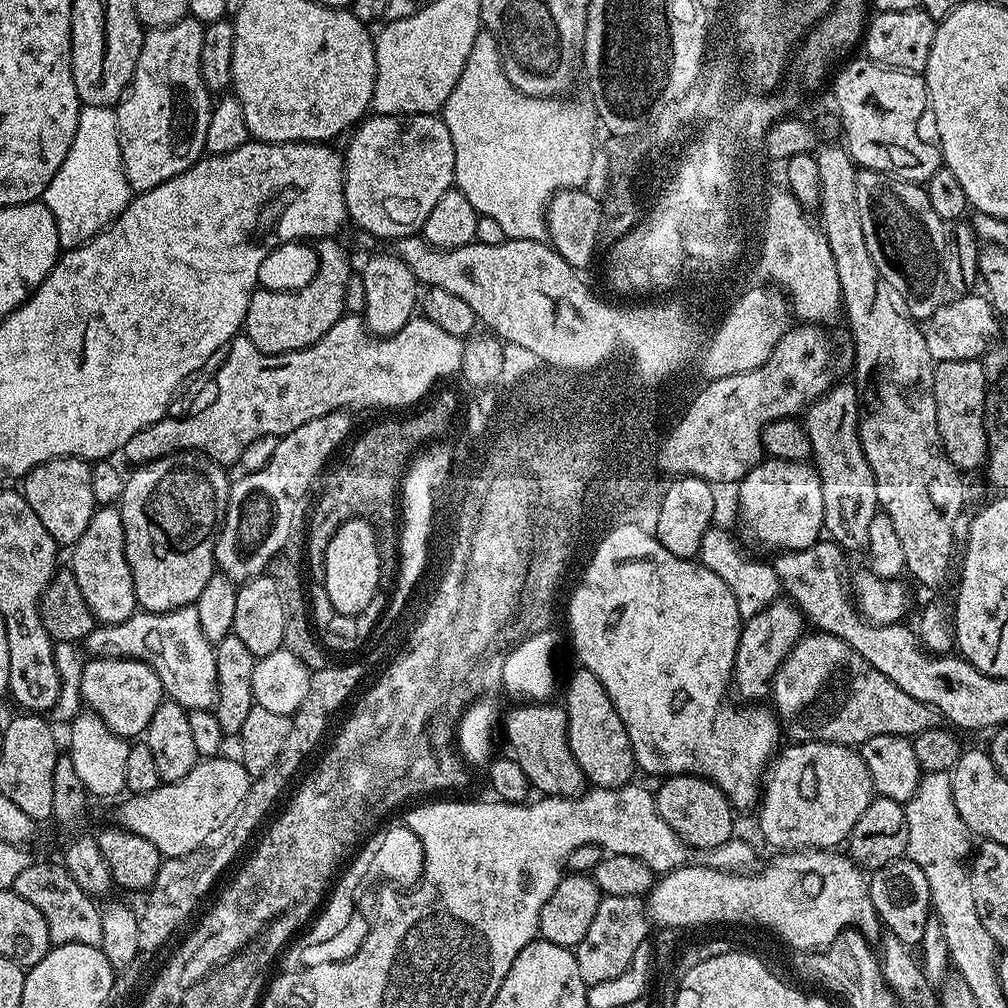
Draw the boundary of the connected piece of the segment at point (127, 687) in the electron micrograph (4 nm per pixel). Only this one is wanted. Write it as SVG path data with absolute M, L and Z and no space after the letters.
M125 657L92 658L82 670L82 698L87 711L102 718L110 730L125 738L136 738L132 736L143 735L147 731L150 718L154 718L154 710L158 710L165 695L158 674L154 674L149 664Z

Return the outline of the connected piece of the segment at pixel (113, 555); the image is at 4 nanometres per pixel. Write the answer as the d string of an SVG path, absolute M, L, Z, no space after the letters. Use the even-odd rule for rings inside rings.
M97 507L96 513L90 520L90 526L86 526L86 534L78 538L71 552L70 571L78 582L78 590L82 590L82 598L86 598L86 606L90 606L99 623L126 622L126 618L130 618L138 611L134 578L130 574L130 566L126 558L124 527L119 507Z

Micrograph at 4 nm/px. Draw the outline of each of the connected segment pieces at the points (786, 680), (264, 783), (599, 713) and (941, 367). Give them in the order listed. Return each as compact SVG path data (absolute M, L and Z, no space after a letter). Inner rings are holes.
M819 630L811 634L800 637L800 641L792 647L790 654L772 677L770 685L771 707L781 729L787 735L789 732L793 741L821 740L827 744L859 746L882 734L911 738L922 730L941 727L942 717L937 708L926 702L918 702L918 698L910 698L906 690L898 690L898 686L894 686L894 682L886 678L886 674L874 670L874 666L870 666L870 662L862 658L862 654L858 654L850 645L842 642L842 638Z
M312 704L312 716L300 716L293 712L291 718L298 720L292 720L292 729L286 738L286 746L282 746L282 754L274 758L274 766L270 766L270 770L266 770L249 783L242 806L238 806L232 817L222 826L218 826L218 830L214 830L214 834L210 834L210 838L206 838L206 842L198 850L185 856L167 857L161 863L158 878L154 878L147 893L148 905L145 906L144 912L142 908L139 913L138 946L141 953L158 951L187 922L188 915L199 906L200 899L215 886L216 879L231 866L232 859L243 850L244 843L252 836L252 831L260 823L265 823L264 815L275 806L276 799L283 794L284 787L299 770L304 756L310 755L319 746L324 732L329 731L334 718L326 718L325 722L324 712L326 704Z
M583 666L568 680L568 689L564 692L563 707L568 714L568 741L570 750L582 766L585 781L597 788L620 788L624 784L633 783L637 775L636 759L630 746L630 738L626 734L626 726L622 718L618 718L618 710L614 710L614 702L610 702L610 694L606 694L606 686L590 674Z
M979 359L966 361L942 361L933 367L934 374L934 406L940 446L946 458L959 468L961 473L968 474L971 468L976 468L988 459L988 435L984 425L984 399L986 398L986 374L983 363Z

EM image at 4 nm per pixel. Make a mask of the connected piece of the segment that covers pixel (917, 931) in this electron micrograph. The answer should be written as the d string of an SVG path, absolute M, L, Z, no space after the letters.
M901 858L886 866L875 869L868 880L868 893L881 925L894 938L909 946L919 946L922 933L926 931L926 918L933 915L934 909L930 898L930 882L922 874L922 866L914 861Z

